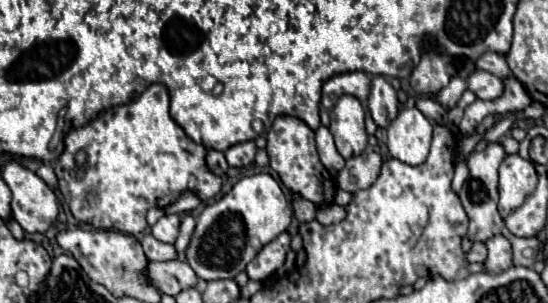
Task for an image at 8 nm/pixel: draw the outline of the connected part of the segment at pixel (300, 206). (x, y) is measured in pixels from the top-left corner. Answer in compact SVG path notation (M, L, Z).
M292 193L292 209L294 209L294 217L304 223L304 221L312 221L316 217L316 205L306 201L300 193Z

